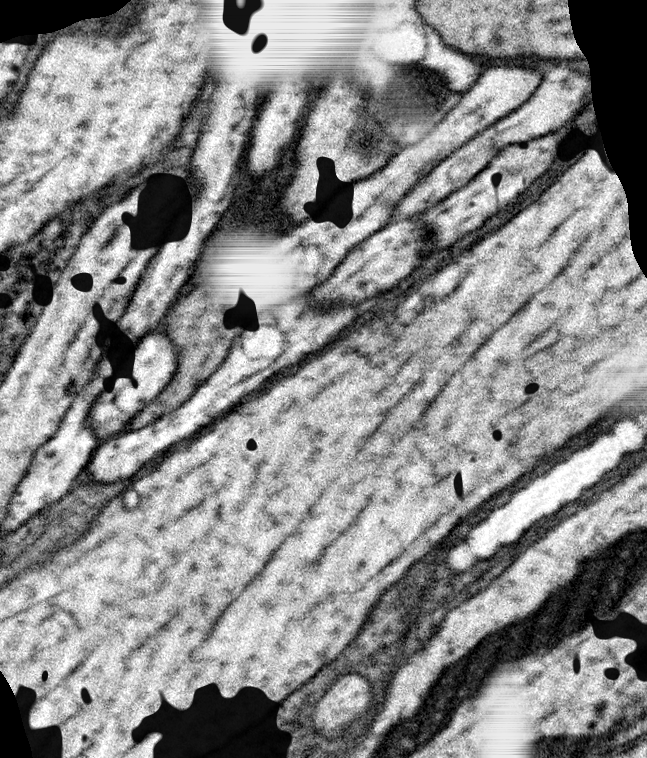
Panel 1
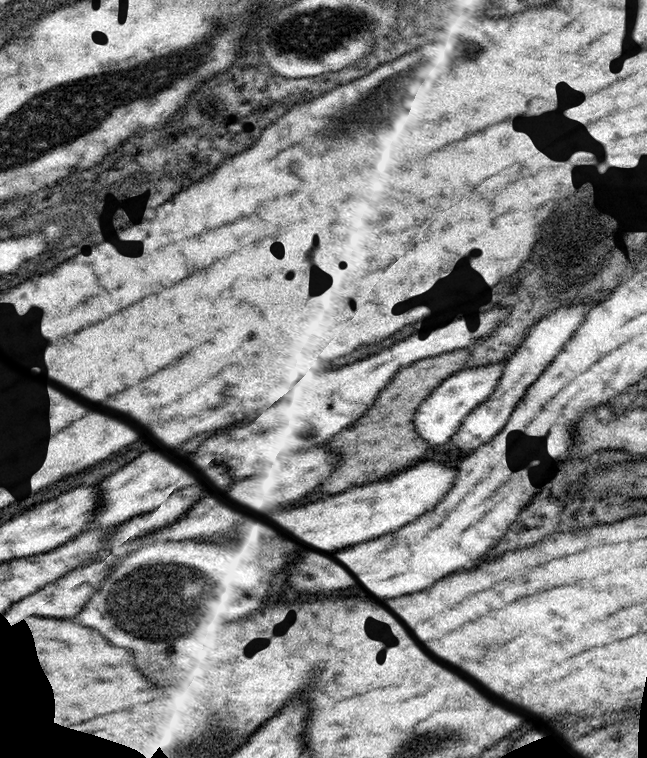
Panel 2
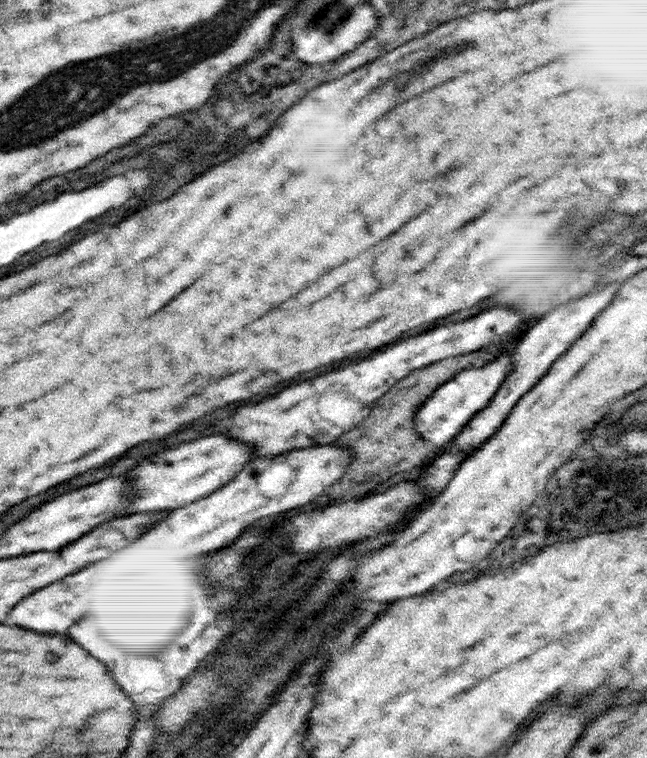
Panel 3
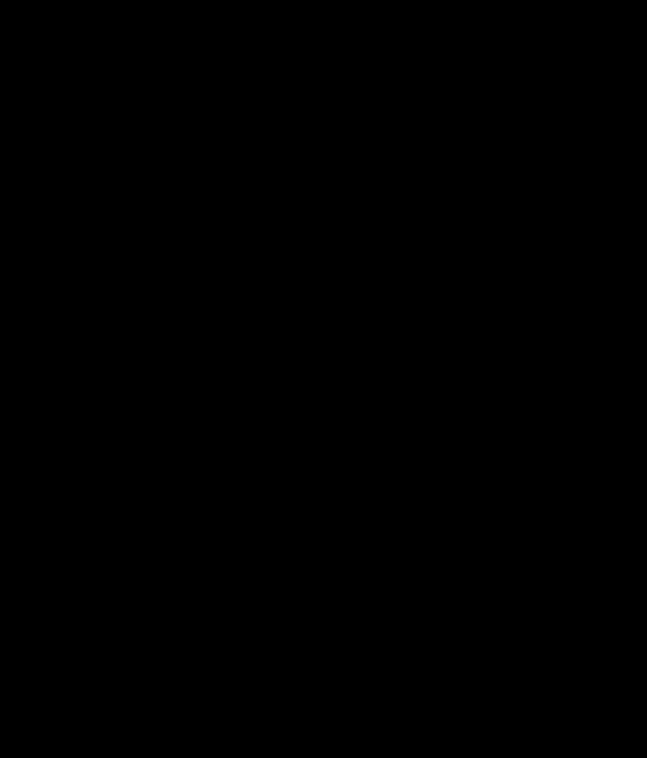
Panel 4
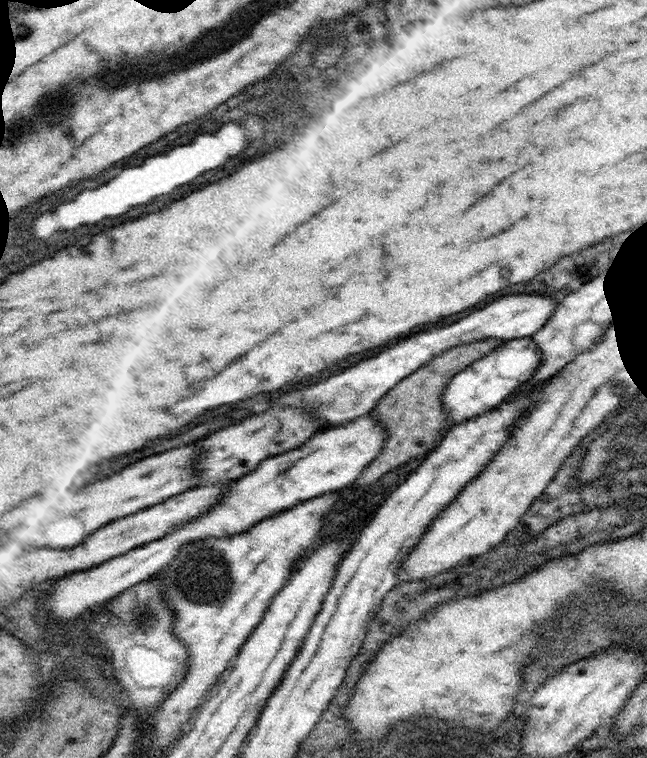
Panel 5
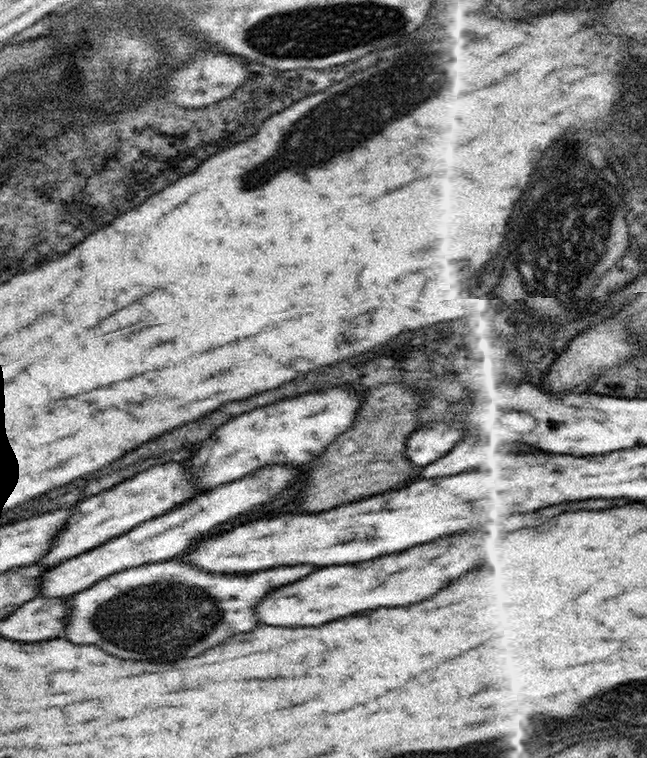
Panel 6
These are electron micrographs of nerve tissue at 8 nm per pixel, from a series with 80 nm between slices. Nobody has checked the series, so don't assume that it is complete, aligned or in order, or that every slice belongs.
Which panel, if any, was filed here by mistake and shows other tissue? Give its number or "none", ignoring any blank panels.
none

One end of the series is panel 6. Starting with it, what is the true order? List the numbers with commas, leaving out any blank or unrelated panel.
6, 2, 3, 1, 5

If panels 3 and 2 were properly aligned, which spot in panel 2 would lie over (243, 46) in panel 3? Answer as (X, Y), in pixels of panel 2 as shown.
(229, 63)

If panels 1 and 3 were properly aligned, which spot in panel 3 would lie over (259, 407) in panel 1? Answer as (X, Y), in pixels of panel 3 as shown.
(356, 344)

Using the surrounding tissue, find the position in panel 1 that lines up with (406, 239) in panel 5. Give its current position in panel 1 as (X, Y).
(234, 515)

